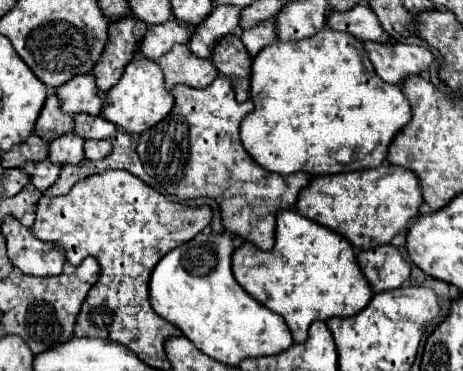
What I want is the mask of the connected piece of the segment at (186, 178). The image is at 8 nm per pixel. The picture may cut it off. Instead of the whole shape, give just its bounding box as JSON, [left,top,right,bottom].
[137,75,309,251]

